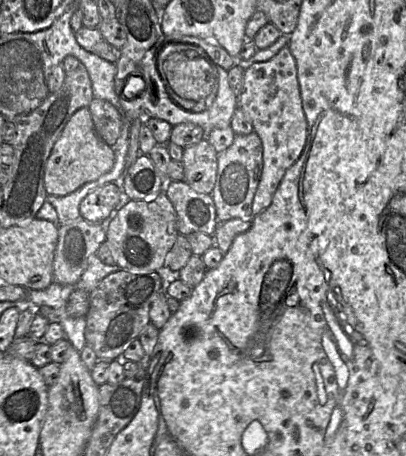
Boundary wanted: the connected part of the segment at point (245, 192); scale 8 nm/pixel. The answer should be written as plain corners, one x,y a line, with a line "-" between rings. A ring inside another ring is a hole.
255,131
248,135
235,135
230,147
217,154
217,179
211,196
217,220
225,222
240,218
252,222
252,202
263,168
262,141

